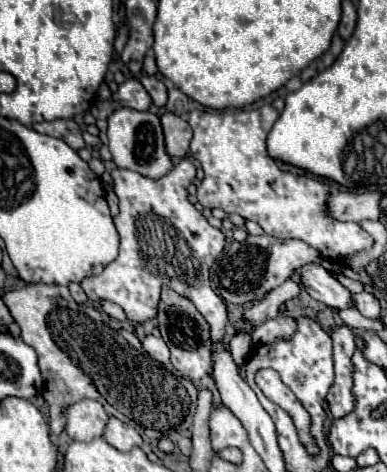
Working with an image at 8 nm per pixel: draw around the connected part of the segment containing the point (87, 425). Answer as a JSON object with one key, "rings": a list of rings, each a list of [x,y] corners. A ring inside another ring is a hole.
{"rings":[[[83,399],[67,409],[65,431],[73,441],[91,441],[93,437],[103,437],[109,415],[103,405],[93,399]]]}

